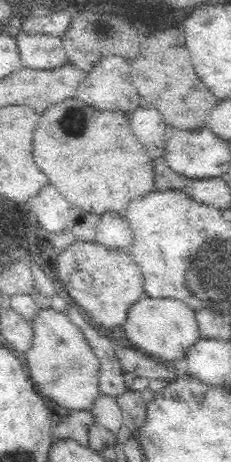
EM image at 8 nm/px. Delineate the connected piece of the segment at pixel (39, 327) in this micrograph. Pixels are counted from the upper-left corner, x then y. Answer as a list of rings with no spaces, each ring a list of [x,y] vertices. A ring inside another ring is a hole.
[[[52,307],[38,308],[26,318],[26,323],[29,324],[29,345],[26,346],[20,357],[25,361],[35,391],[42,397],[49,397],[55,405],[60,405],[71,411],[91,408],[95,399],[100,396],[98,382],[100,379],[100,358],[88,340],[87,334],[70,320],[67,313],[55,311]]]

